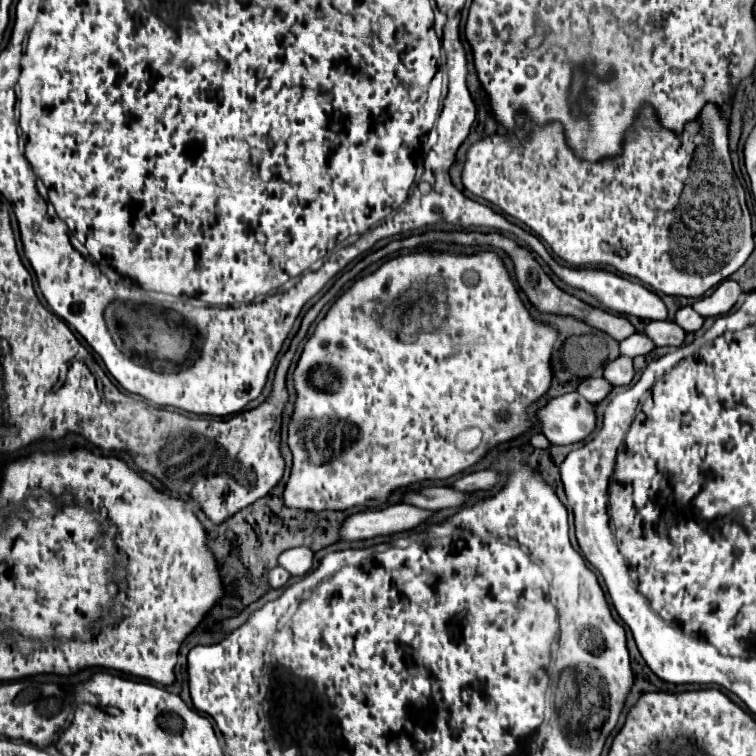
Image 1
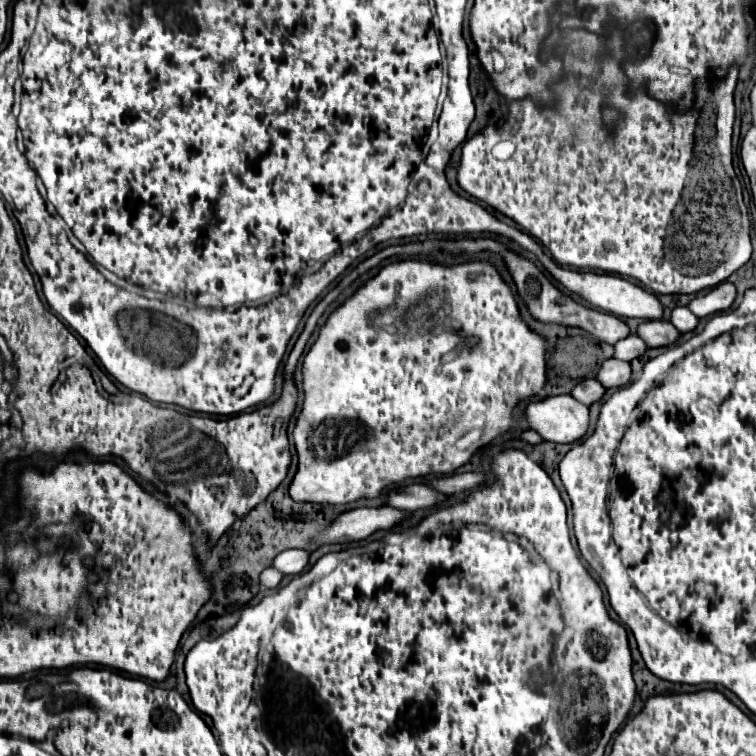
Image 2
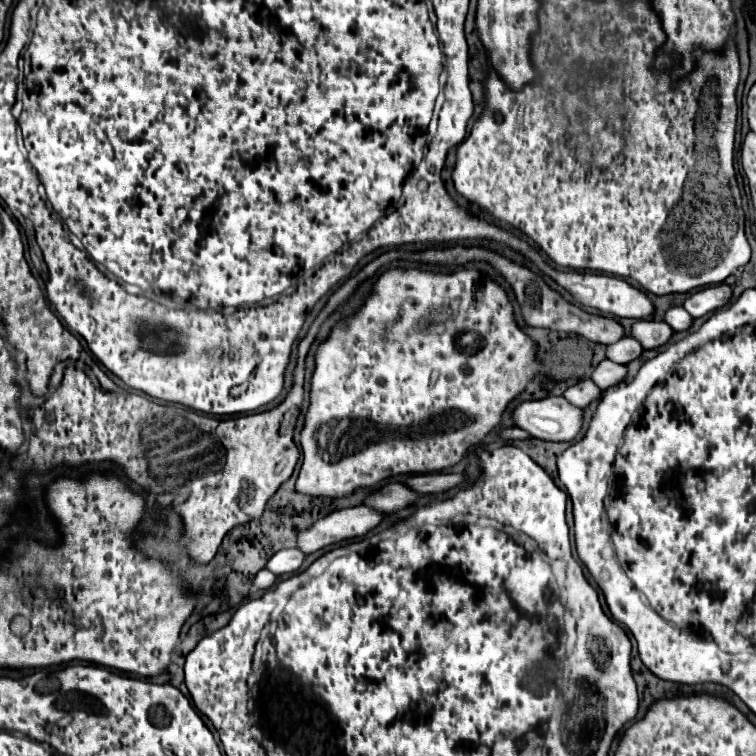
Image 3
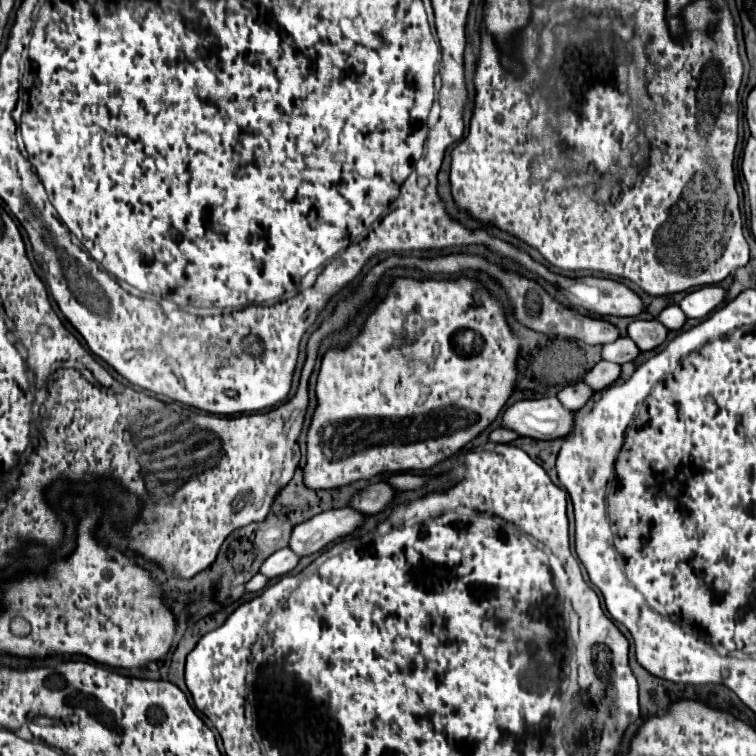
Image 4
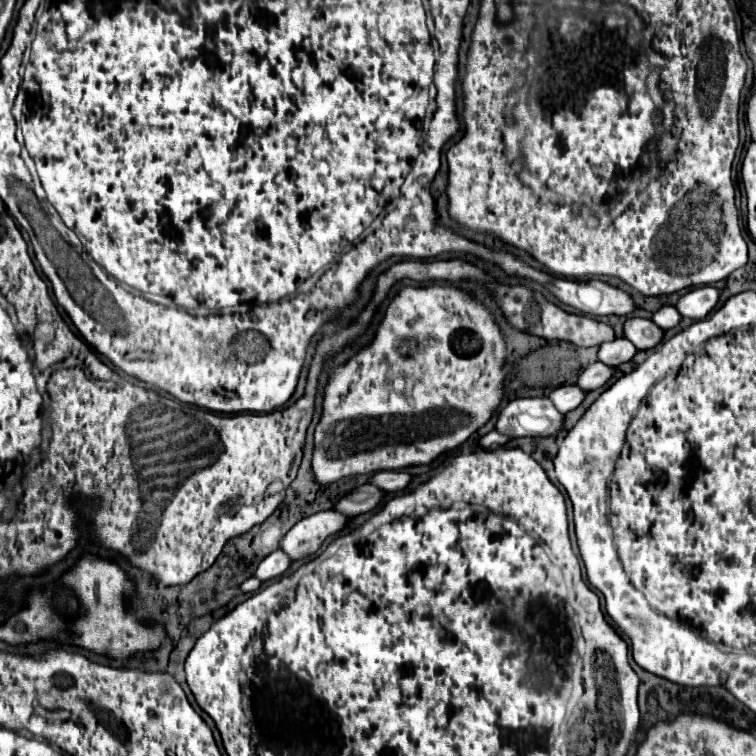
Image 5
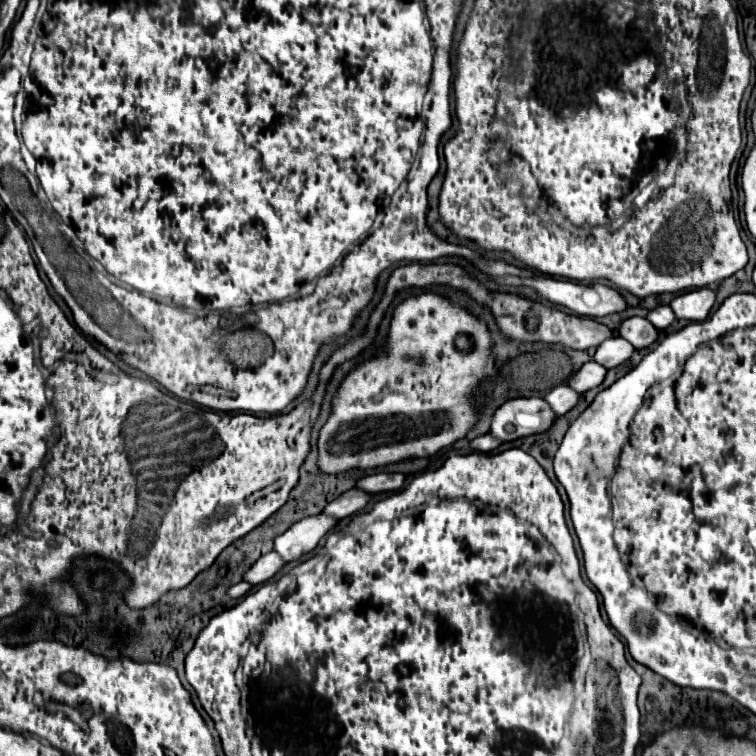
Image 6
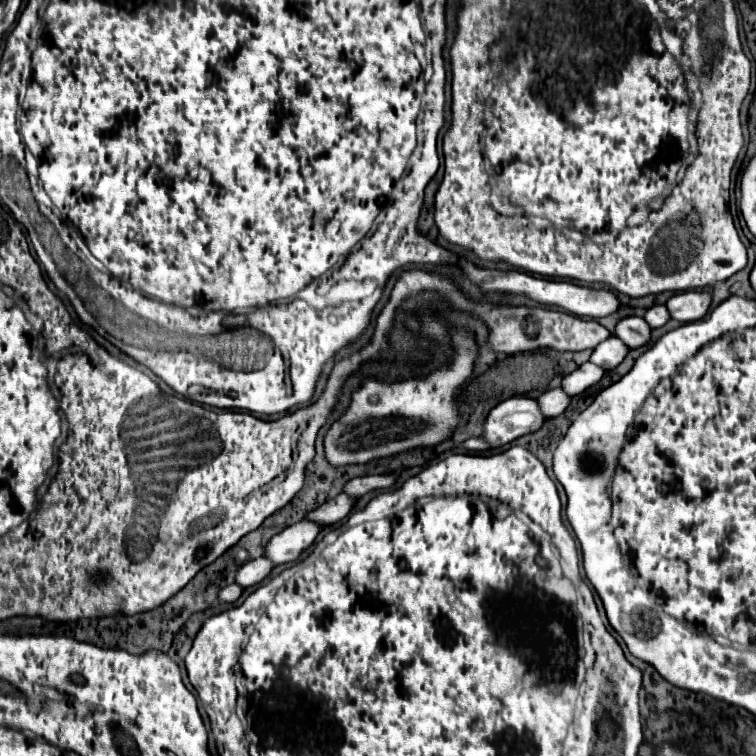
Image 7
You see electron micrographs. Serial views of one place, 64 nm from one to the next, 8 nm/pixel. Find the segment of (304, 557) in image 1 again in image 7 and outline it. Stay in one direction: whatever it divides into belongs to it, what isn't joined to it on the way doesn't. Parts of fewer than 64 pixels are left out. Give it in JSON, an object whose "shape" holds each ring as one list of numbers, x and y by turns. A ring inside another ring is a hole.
{"shape":[[260,556,248,564,244,564,244,568,240,568,240,572,236,574,236,584,248,588,248,586,254,586,254,584,260,584,274,568,276,564,266,558,266,556]]}

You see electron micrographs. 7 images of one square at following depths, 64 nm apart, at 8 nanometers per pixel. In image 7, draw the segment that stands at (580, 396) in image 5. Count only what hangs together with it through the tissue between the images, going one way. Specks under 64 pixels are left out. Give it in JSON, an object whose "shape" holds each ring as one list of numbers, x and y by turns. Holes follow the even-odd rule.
{"shape":[[554,388,554,390,546,390,538,402,540,402,540,408,542,412,548,416,548,418,554,418,554,416,560,416,568,406,570,406,570,396,562,390,562,388]]}

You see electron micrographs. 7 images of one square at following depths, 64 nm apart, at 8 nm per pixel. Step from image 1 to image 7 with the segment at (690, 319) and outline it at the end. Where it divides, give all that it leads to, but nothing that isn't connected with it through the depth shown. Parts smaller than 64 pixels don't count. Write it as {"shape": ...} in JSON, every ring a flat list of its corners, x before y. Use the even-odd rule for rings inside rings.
{"shape":[[656,304,656,306,652,306,652,308,646,310,644,320,646,320,652,328,660,328,660,326,664,326,664,324,670,320,670,312,668,312,666,306,658,306,658,304]]}

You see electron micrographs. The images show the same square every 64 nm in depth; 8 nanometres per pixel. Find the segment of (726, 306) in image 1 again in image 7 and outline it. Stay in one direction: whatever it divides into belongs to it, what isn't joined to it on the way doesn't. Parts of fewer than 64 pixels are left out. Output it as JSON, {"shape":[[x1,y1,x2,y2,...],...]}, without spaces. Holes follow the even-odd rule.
{"shape":[[694,290,674,294,666,302,670,316,680,322,694,322,704,318,710,304,712,304,712,296,708,292,694,292]]}

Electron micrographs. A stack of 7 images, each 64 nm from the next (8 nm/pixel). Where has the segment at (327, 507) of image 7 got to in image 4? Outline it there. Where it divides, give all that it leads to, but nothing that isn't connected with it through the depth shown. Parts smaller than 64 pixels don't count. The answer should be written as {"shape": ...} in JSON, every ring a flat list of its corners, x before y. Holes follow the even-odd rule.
{"shape":[[376,482,376,484,370,484,366,490,358,492,350,500,350,506,364,514,380,514,384,508,392,504,394,496,396,496,396,490,388,486,388,482]]}

